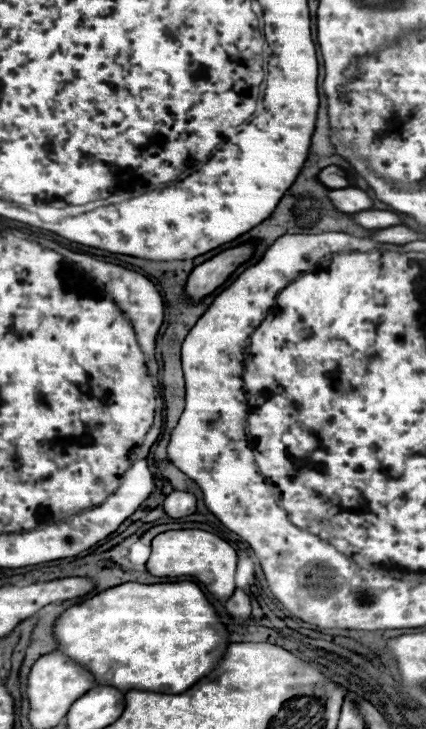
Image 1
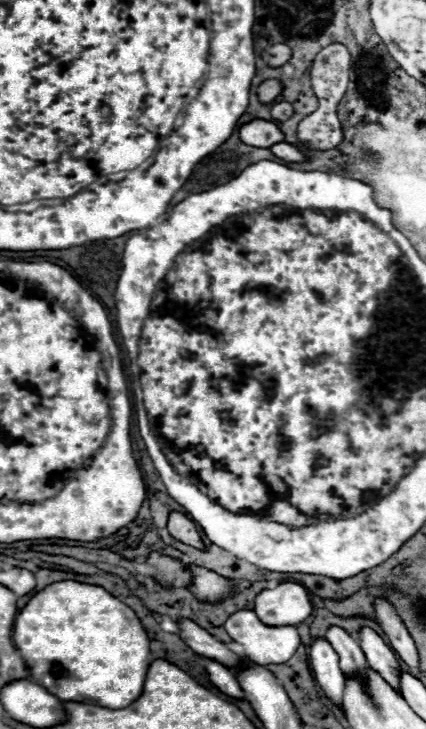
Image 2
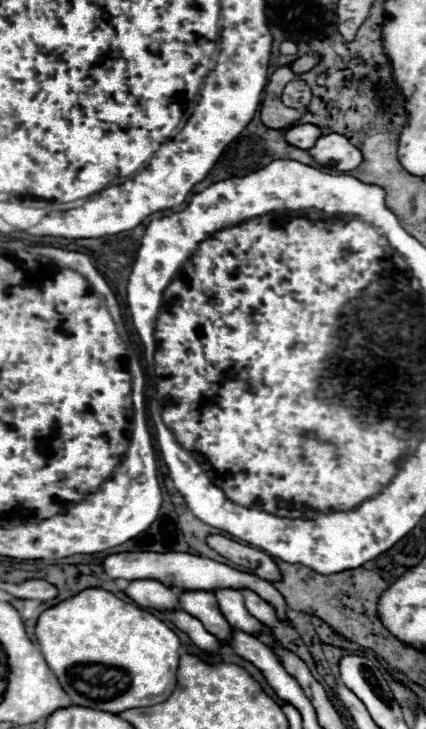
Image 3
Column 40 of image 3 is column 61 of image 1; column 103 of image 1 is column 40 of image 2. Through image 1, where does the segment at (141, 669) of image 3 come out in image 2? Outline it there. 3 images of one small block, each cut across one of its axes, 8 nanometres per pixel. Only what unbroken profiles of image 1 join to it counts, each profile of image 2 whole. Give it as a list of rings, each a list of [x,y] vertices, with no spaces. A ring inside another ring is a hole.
[[[62,580],[46,586],[18,612],[14,620],[14,644],[24,656],[32,680],[44,686],[50,694],[58,696],[62,702],[90,702],[110,710],[120,710],[132,704],[144,692],[144,682],[148,674],[150,660],[150,638],[144,630],[140,618],[124,602],[114,598],[102,586],[94,586],[74,580]]]

